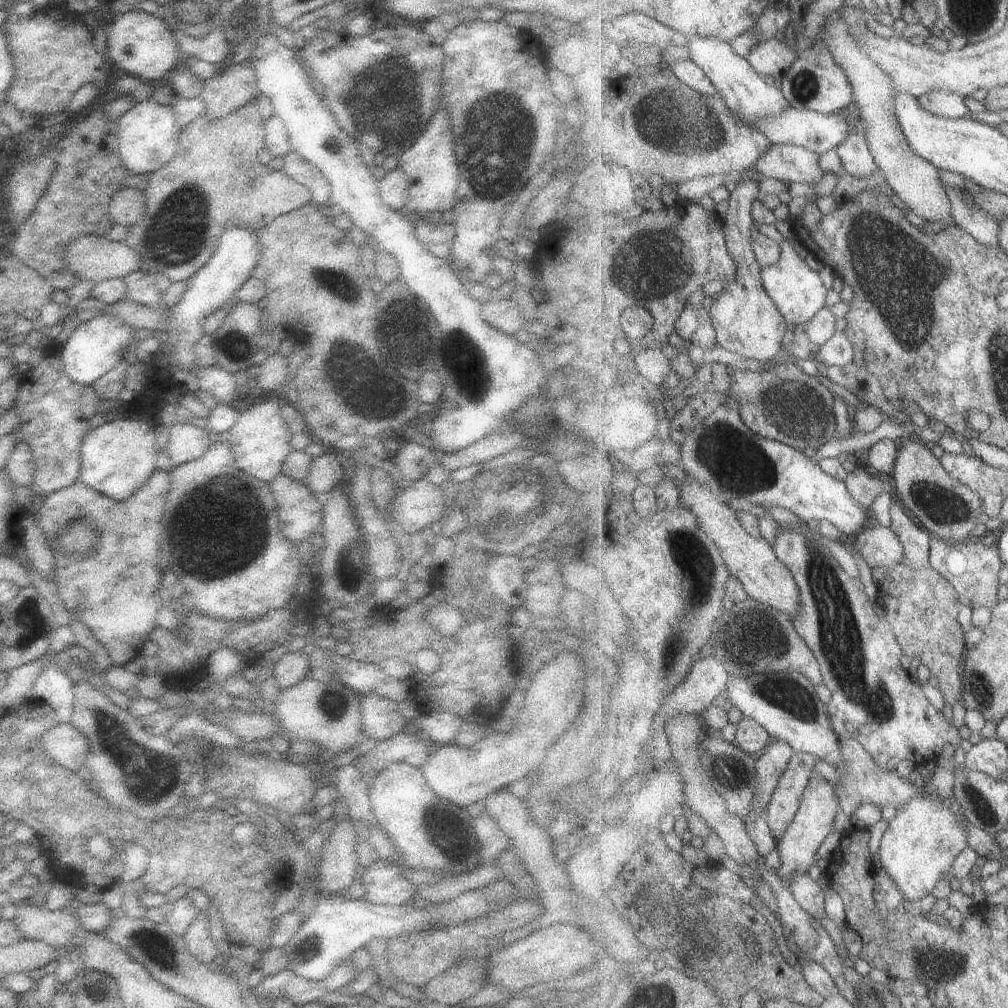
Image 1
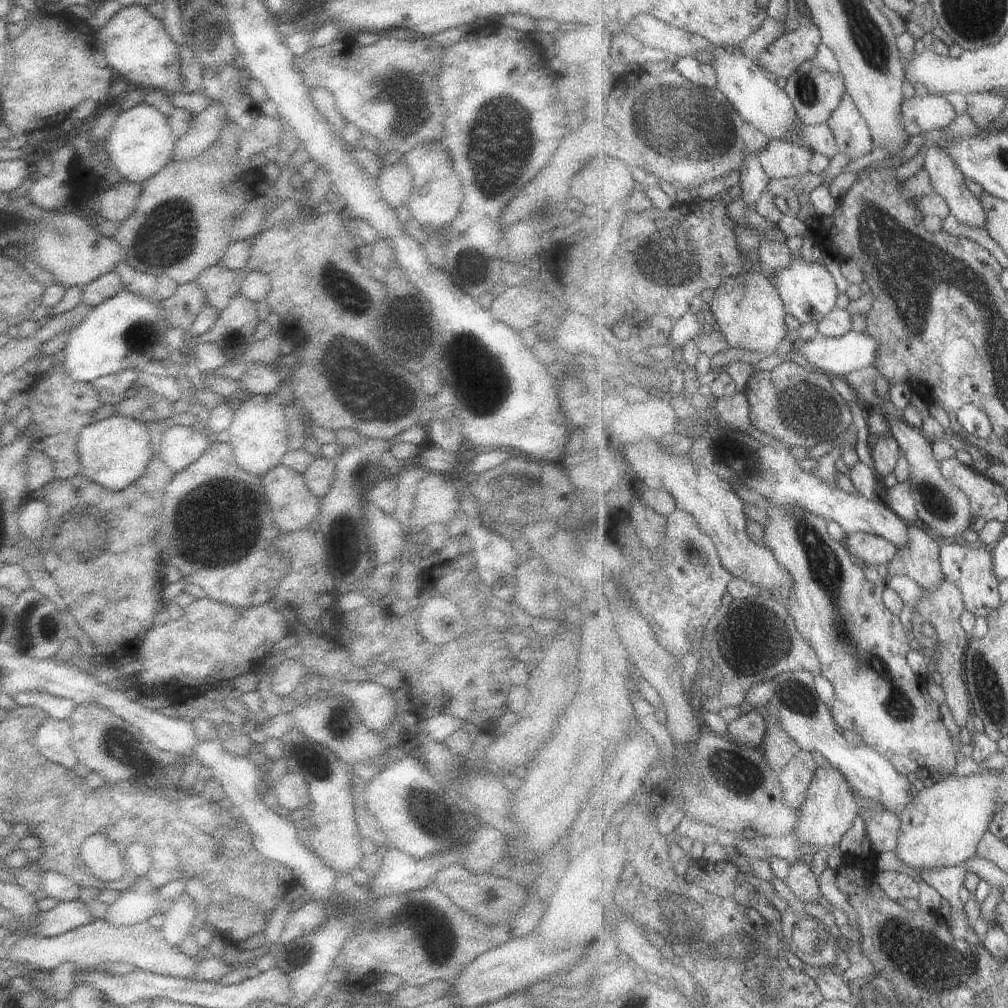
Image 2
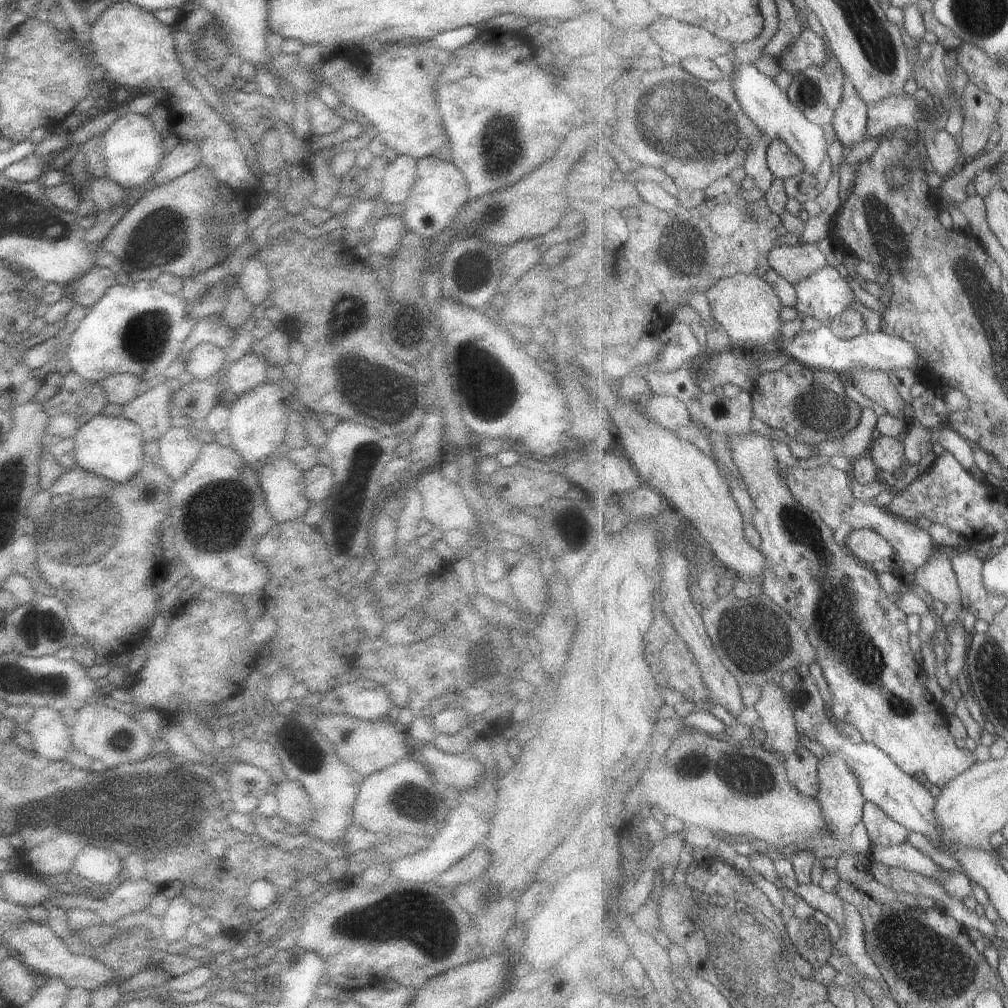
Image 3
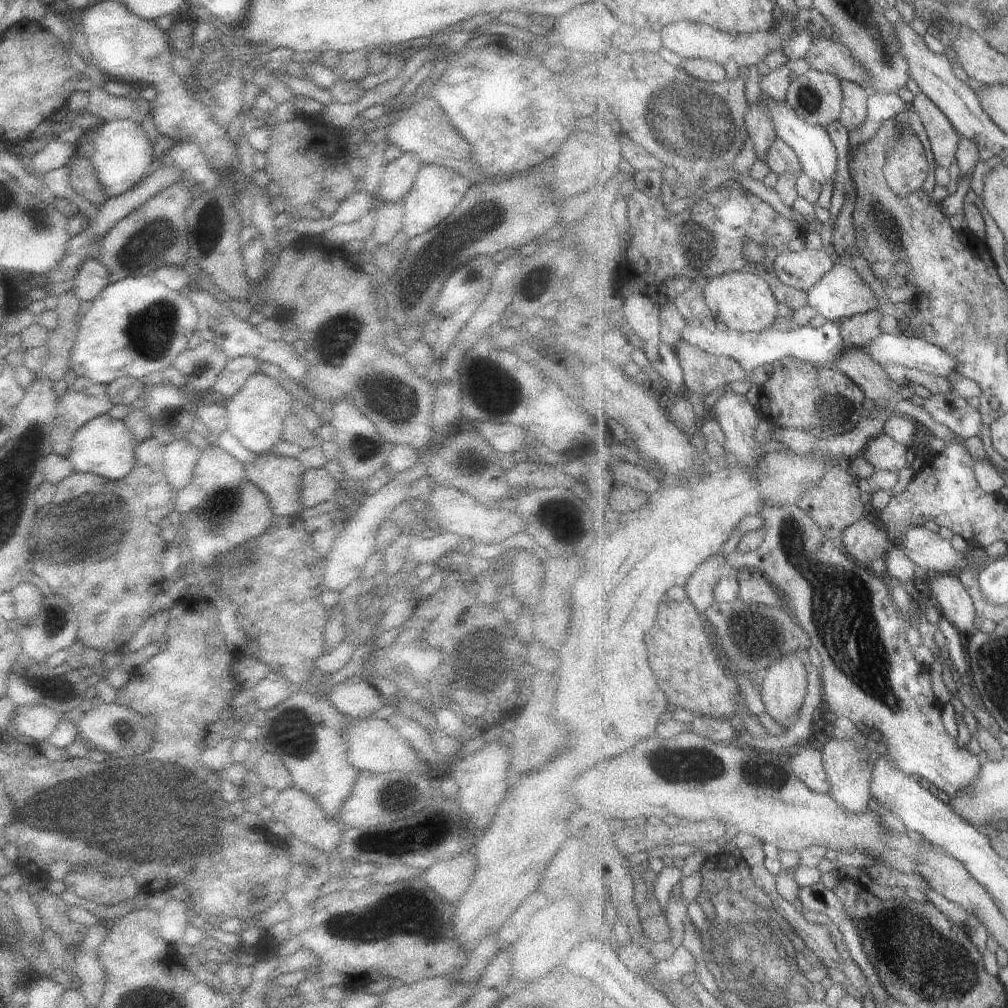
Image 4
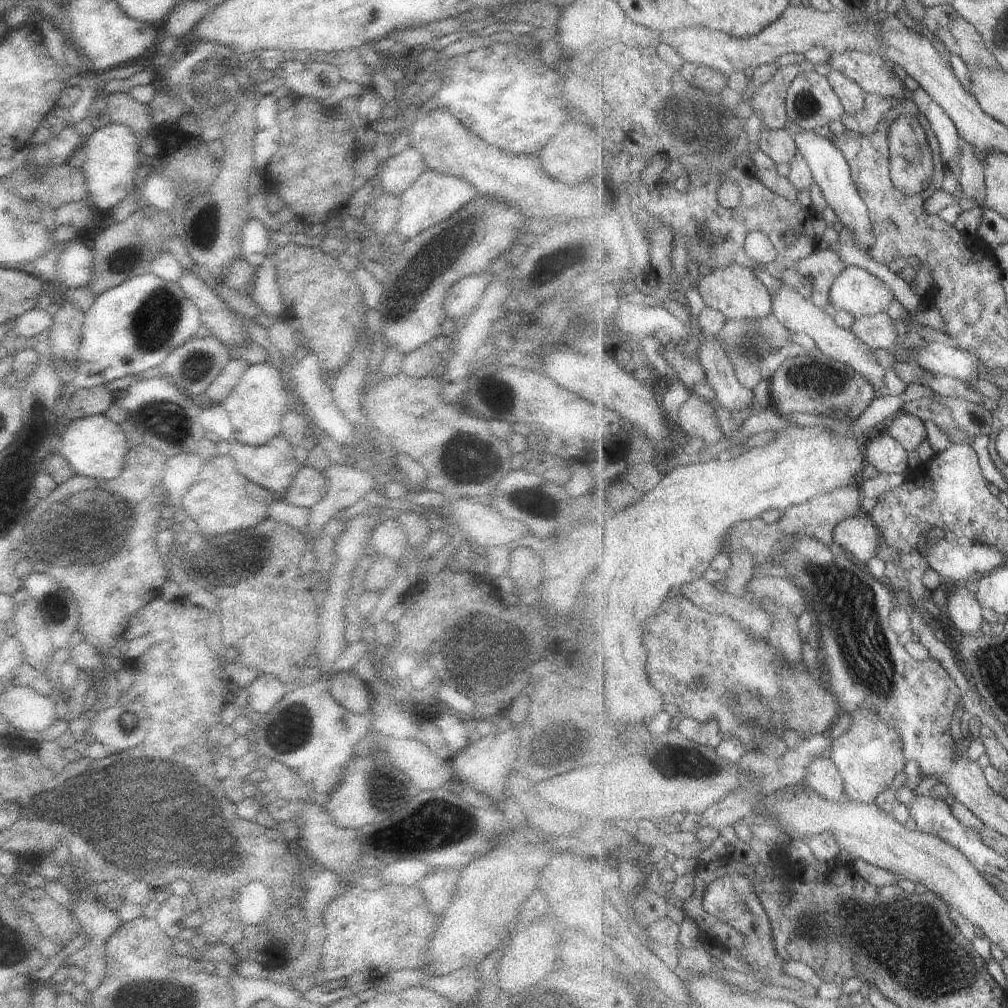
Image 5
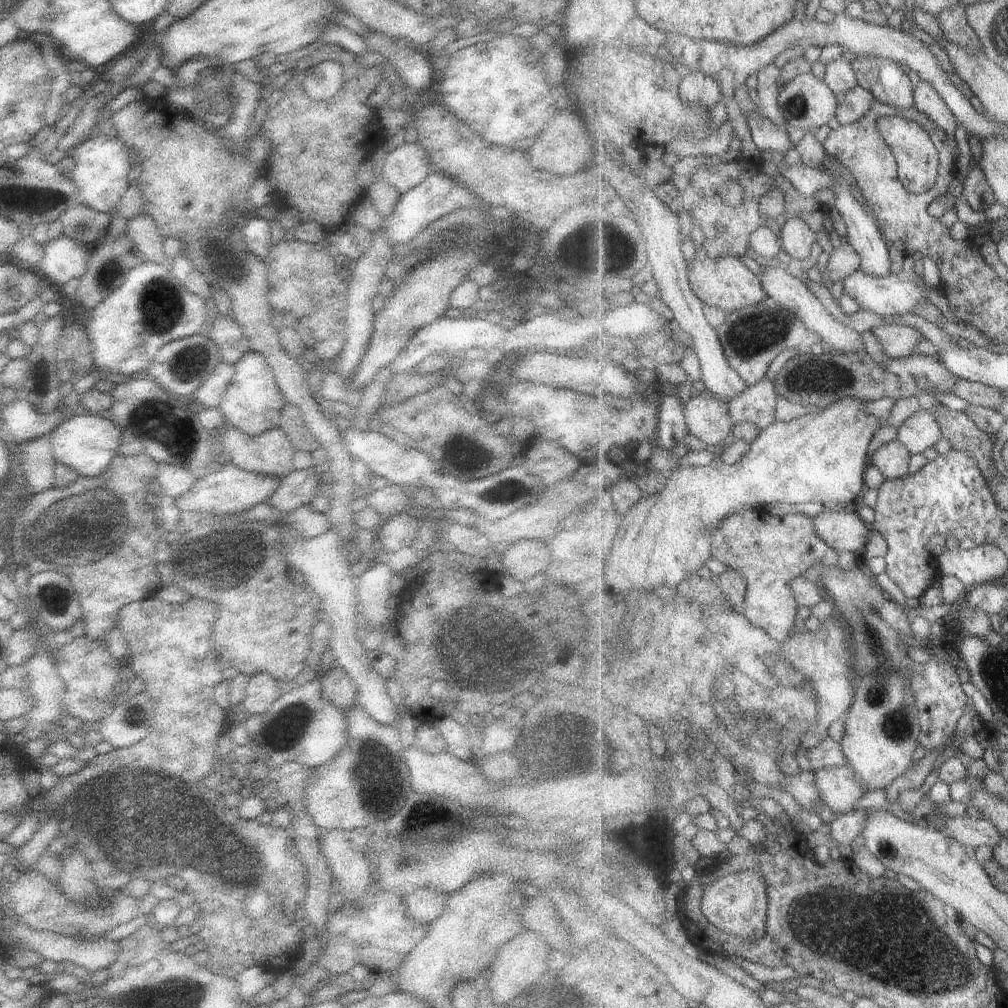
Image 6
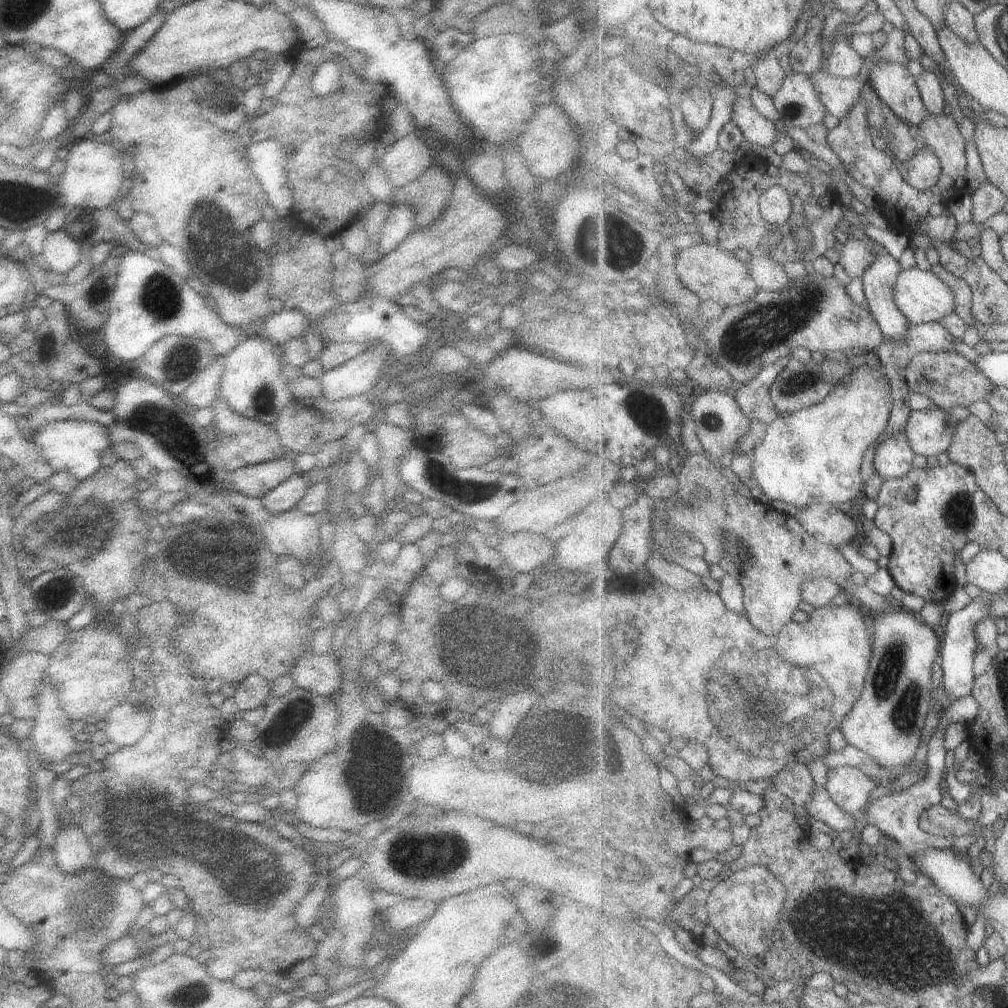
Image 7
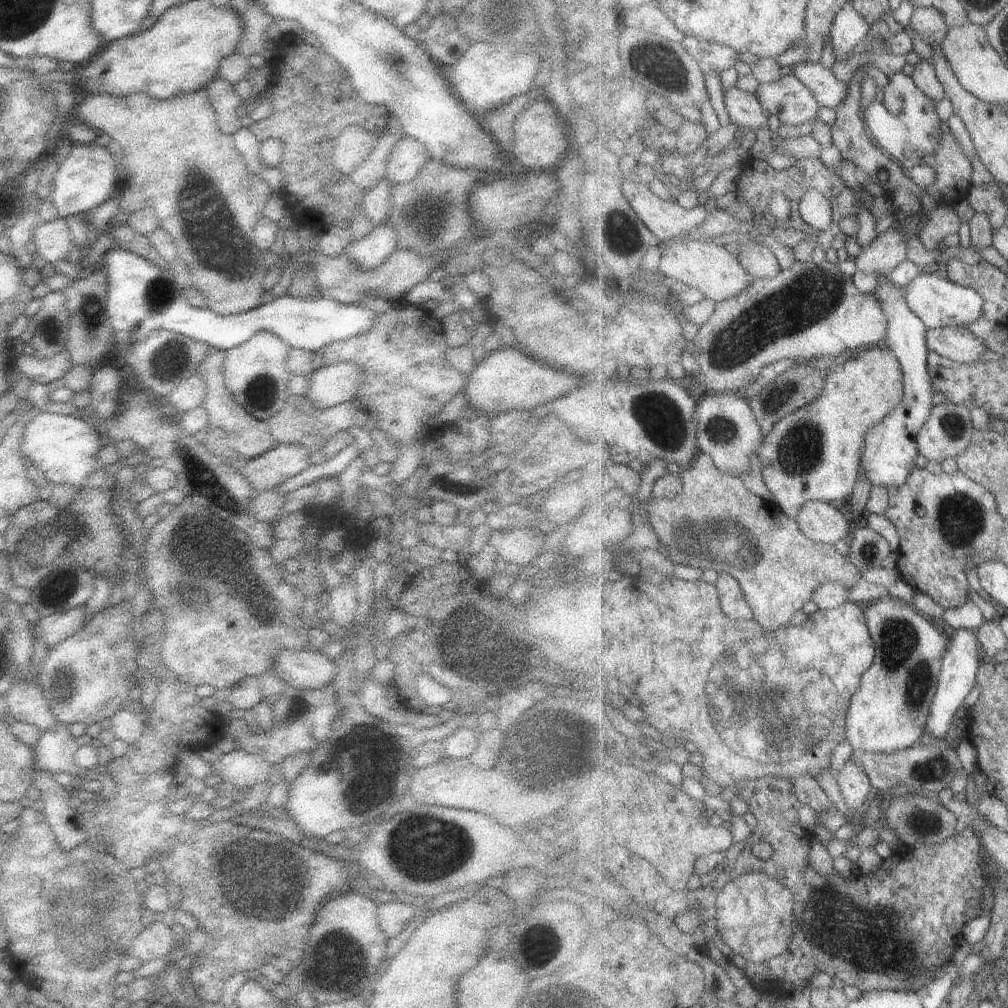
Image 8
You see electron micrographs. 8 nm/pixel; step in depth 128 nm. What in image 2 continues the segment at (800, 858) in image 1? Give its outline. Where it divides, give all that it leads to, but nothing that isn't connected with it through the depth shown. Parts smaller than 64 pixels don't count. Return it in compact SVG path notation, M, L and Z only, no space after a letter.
M824 762L818 767L815 778L809 787L806 801L801 806L802 819L793 836L799 837L811 846L819 846L819 848L841 844L843 836L853 826L855 818L862 816L855 795L857 792L846 776L831 763Z

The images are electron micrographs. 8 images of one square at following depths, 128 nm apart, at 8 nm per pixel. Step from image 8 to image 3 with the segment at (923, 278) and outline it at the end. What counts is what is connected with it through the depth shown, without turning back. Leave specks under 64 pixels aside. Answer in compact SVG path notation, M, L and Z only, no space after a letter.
M832 266L816 270L808 279L798 282L795 288L797 311L804 316L812 316L822 325L843 315L857 302L849 281Z

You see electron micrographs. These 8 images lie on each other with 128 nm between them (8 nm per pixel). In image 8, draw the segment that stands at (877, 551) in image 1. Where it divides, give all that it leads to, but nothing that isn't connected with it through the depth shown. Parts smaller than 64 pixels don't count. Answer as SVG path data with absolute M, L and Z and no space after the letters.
M809 501L801 508L796 521L801 530L818 543L839 542L849 534L849 522L833 504L823 501Z

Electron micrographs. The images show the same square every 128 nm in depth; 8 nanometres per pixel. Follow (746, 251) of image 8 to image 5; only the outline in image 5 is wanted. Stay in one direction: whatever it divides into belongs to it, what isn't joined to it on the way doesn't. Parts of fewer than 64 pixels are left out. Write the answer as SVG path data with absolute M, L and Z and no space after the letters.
M779 283L779 286L779 290L775 294L772 294L772 314L779 320L779 324L783 324L792 333L803 332L811 336L817 344L817 349L821 350L821 353L829 356L829 358L843 362L845 366L849 366L851 370L855 370L855 373L865 376L871 382L871 386L879 393L880 388L883 389L886 370L877 362L873 350L867 344L863 344L861 340L857 339L857 336L853 332L849 332L849 329L837 326L834 316L829 316L825 310L817 308L813 304L812 299L805 299L803 294L795 292L795 288L789 288L785 284Z

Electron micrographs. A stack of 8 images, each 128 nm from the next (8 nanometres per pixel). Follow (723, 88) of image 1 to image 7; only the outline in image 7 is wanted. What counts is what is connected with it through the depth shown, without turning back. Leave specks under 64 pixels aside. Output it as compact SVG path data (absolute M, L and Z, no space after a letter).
M884 250L861 277L866 290L866 304L883 331L883 341L899 341L911 321L894 301L895 283L902 271L899 262Z

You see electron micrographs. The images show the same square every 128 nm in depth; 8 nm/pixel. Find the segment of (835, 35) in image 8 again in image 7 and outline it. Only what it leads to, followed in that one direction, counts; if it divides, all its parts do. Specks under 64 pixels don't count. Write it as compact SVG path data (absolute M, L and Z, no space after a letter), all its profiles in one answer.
M847 29L836 34L827 70L838 77L855 77L863 68L863 56L848 41L853 35Z

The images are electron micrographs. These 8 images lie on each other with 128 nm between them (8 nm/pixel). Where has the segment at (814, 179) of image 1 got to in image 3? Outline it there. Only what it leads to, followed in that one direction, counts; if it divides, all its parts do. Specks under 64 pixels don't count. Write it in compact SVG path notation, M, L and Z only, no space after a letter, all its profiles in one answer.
M781 139L772 140L768 148L768 167L775 179L791 178L805 171L805 163L801 157Z

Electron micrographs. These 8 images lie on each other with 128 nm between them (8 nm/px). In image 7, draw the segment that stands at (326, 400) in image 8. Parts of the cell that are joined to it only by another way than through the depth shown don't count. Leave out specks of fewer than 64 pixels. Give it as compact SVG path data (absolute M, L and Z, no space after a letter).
M373 340L363 354L355 356L343 366L324 372L318 378L322 395L330 401L365 395L376 385L379 366L383 364L387 352L387 344Z

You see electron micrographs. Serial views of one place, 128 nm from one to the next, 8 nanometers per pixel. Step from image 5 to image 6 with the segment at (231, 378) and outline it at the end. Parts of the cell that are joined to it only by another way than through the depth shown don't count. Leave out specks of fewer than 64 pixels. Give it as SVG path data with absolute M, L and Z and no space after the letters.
M221 361L207 375L207 378L199 384L197 390L193 392L197 404L201 402L203 406L219 407L221 398L226 391L227 385L233 374L233 367L228 362Z

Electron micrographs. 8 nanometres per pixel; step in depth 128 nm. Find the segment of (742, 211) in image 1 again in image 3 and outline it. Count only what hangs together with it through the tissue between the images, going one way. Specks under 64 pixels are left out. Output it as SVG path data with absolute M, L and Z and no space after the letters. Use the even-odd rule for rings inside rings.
M760 132L748 148L748 158L744 166L748 175L753 178L755 186L764 193L775 180L773 172L768 167L768 148L772 139ZM747 273L725 277L715 283L705 292L710 308L711 316L731 337L733 348L737 351L763 349L769 347L771 342L781 338L780 331L783 322L779 318L783 304L780 296L767 284L764 278Z

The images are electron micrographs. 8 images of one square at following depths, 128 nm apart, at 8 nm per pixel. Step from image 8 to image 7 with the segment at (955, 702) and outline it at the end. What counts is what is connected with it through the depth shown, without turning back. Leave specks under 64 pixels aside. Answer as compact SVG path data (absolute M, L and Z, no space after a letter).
M981 593L980 596L973 599L967 606L958 611L953 611L945 618L945 632L943 639L943 646L941 649L941 658L938 664L938 677L939 682L942 682L944 691L949 697L949 700L959 700L963 696L969 696L971 694L971 688L973 688L973 682L975 682L975 672L973 672L973 662L977 658L977 652L982 647L979 642L974 639L975 628L983 620L989 612L989 601L993 599L986 593Z

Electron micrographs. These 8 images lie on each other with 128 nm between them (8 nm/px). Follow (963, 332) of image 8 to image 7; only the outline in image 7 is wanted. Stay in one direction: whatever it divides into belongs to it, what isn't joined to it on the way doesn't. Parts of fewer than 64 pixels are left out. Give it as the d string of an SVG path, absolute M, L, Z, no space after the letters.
M939 322L930 323L911 323L909 330L904 334L904 336L899 340L895 341L882 341L879 346L873 351L880 358L884 371L888 375L888 380L891 382L891 396L893 398L892 406L892 418L884 432L881 440L873 443L867 454L864 456L864 463L862 464L862 479L864 480L864 486L869 482L869 479L876 472L874 467L874 456L876 453L876 448L879 448L880 442L884 441L888 436L897 434L898 432L905 431L908 423L908 417L911 414L911 408L905 403L907 398L913 394L909 388L906 368L910 363L910 360L922 352L935 351L935 352L951 352L953 351L953 345L956 342L956 337L954 337L948 330Z

